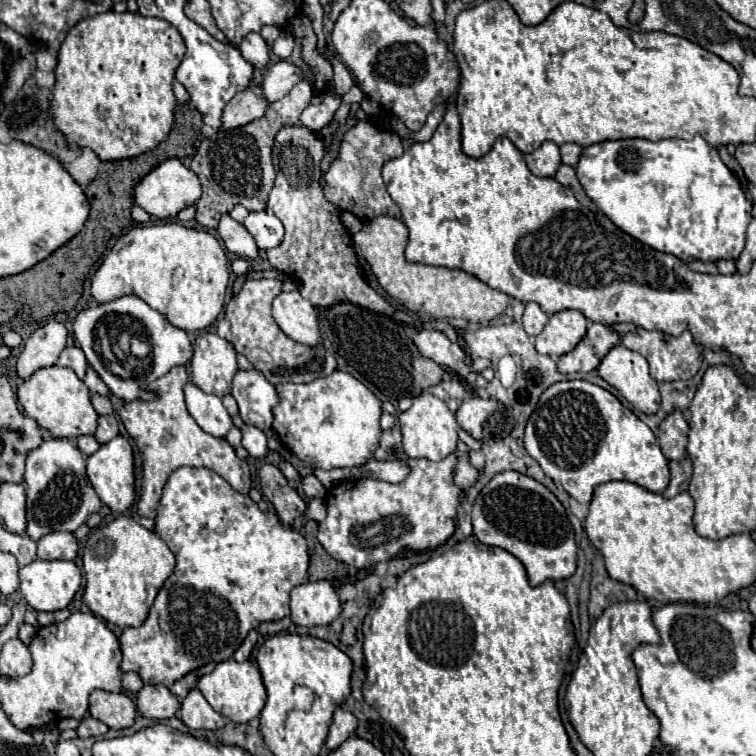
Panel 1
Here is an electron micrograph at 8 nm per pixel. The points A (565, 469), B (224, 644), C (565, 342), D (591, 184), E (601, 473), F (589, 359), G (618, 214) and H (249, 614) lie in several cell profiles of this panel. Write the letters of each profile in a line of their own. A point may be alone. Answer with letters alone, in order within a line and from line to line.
A E
B H
C
D G
F

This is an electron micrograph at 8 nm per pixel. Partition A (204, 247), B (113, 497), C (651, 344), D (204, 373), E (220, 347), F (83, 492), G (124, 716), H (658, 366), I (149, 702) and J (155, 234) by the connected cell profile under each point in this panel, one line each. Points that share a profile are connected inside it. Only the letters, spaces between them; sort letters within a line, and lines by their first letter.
A J
B
C H
D E
F
G
I

